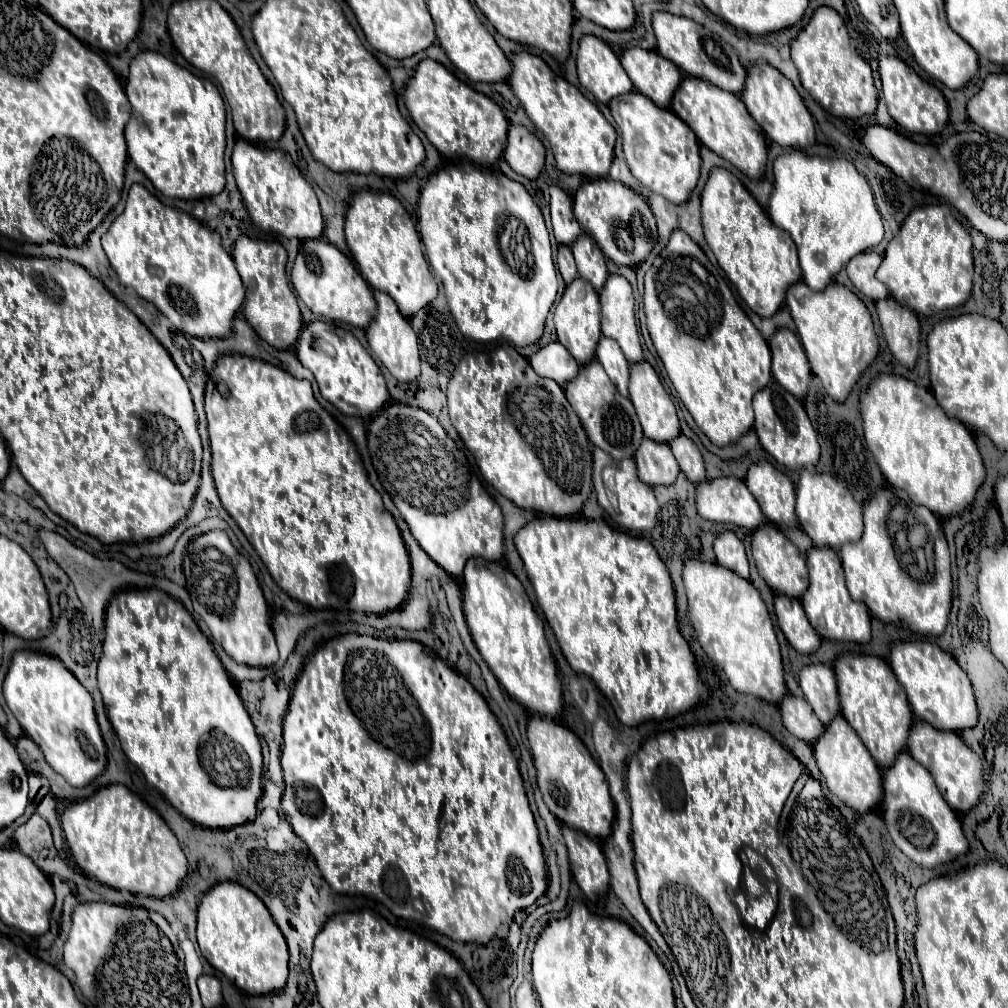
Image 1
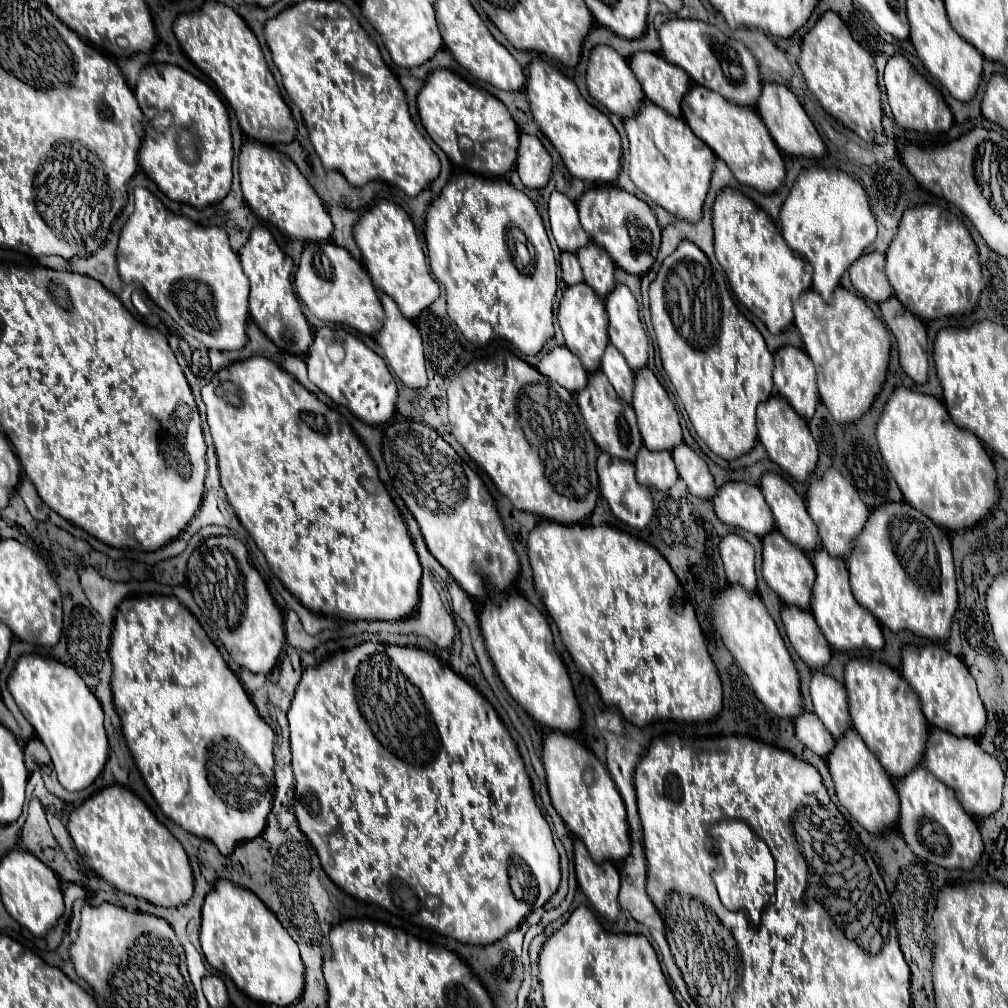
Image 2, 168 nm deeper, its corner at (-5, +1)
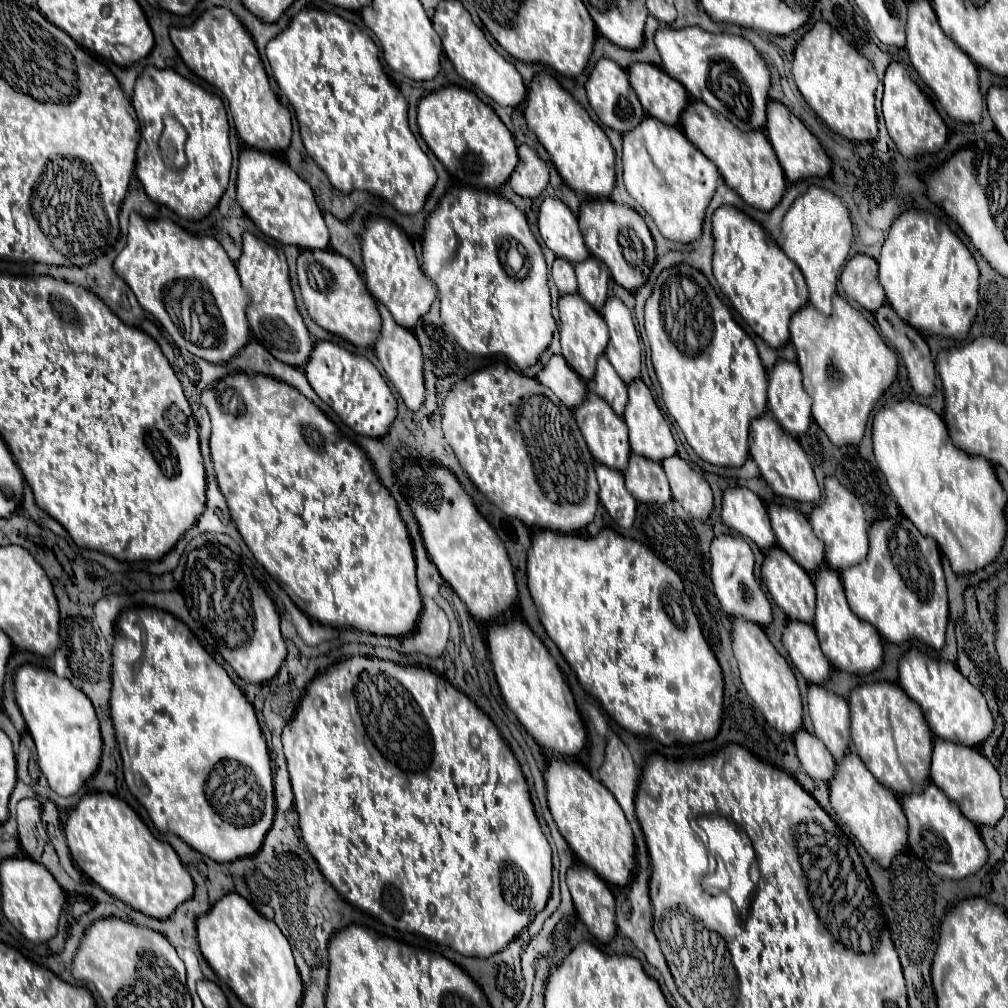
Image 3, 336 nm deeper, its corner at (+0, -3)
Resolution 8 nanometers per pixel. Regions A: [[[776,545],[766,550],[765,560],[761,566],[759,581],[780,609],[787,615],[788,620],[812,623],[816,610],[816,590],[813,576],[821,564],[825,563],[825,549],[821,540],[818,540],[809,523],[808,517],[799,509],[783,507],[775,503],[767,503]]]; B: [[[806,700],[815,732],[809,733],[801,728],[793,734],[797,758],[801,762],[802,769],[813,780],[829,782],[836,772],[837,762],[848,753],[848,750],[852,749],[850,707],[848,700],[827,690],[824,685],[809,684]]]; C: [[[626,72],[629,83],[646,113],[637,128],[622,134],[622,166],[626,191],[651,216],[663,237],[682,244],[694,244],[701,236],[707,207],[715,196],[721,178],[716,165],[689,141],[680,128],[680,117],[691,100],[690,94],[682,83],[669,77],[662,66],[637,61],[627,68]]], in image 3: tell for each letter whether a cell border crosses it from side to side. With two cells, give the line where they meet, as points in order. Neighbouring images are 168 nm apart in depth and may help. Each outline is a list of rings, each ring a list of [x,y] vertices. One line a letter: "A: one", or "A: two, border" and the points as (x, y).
A: two, border (776, 545), (780, 546), (812, 577)
B: two, border (814, 733), (826, 748), (836, 762)
C: two, border (646, 115), (653, 116), (667, 124), (679, 126)

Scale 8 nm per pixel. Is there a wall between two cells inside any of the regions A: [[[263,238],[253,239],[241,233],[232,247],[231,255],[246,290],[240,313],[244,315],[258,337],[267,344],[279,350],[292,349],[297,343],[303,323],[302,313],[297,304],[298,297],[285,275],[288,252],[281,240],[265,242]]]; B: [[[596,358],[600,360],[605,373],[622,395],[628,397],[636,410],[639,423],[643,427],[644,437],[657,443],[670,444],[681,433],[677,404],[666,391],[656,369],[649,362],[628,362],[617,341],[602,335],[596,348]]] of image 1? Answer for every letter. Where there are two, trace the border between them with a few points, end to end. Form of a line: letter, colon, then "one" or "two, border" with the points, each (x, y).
A: one
B: two, border (630, 364), (627, 382), (628, 396)

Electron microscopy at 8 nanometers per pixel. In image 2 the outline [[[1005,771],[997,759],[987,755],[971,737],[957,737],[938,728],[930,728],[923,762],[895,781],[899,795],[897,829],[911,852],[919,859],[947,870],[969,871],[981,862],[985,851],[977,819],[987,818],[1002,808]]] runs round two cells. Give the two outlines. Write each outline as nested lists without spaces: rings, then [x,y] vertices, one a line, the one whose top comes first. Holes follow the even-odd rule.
[[[930,728],[922,764],[954,791],[964,811],[973,818],[990,817],[1002,808],[1005,771],[997,759],[982,750],[975,738],[957,737],[942,729]]]
[[[922,763],[895,781],[895,789],[900,806],[896,827],[913,854],[947,870],[969,871],[981,862],[985,842],[977,819],[964,811],[954,791],[942,784]]]

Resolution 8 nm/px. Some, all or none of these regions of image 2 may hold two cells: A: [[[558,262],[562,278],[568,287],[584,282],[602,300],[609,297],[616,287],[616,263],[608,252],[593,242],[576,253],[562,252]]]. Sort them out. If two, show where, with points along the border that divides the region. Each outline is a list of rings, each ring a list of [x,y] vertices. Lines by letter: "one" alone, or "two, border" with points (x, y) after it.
A: two, border (575, 253), (582, 271), (583, 281)

